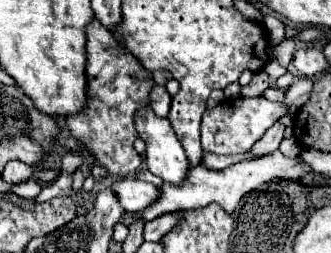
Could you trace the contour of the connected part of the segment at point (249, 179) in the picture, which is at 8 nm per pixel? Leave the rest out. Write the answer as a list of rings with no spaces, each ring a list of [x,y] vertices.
[[[279,150],[267,154],[267,156],[261,156],[257,160],[251,160],[251,162],[241,162],[241,164],[235,164],[235,166],[229,166],[225,170],[209,170],[205,166],[195,166],[195,168],[189,168],[189,174],[185,176],[185,182],[181,184],[171,184],[171,182],[163,182],[159,186],[159,196],[157,200],[147,206],[145,210],[141,212],[125,212],[121,216],[121,224],[123,226],[131,226],[135,220],[155,220],[163,214],[173,214],[177,210],[185,212],[185,210],[195,210],[195,208],[203,208],[211,202],[219,204],[227,214],[233,214],[233,210],[237,208],[239,200],[247,194],[247,192],[253,192],[257,190],[261,184],[265,182],[271,182],[271,180],[285,180],[285,182],[301,182],[303,176],[311,172],[311,166],[303,162],[301,156],[295,156],[295,158],[287,158],[283,156]]]

